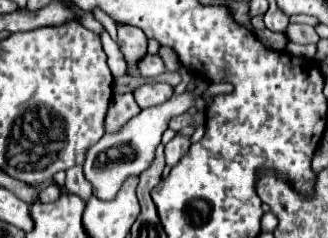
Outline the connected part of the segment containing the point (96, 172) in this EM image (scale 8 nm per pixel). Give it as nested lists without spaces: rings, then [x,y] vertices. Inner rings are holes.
[[[196,78],[196,88],[194,90],[184,92],[184,94],[176,94],[160,106],[142,110],[136,118],[128,120],[128,126],[124,126],[124,130],[120,130],[116,134],[104,134],[94,146],[90,146],[86,150],[84,176],[92,184],[92,190],[94,190],[96,198],[100,198],[100,200],[116,198],[122,182],[126,182],[130,176],[140,176],[144,170],[148,170],[148,166],[154,162],[156,146],[162,142],[162,134],[166,132],[170,118],[194,108],[196,98],[202,98],[210,84],[212,82],[208,82],[208,78]],[[110,150],[116,150],[118,158],[114,158],[114,154],[110,154]]]

